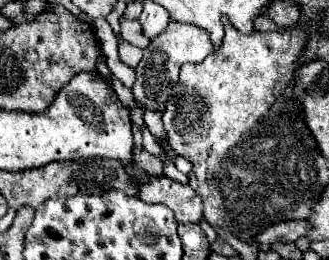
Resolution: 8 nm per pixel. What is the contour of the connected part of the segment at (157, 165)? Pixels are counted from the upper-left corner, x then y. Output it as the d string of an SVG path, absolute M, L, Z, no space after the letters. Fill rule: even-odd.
M134 147L132 157L136 157L134 165L136 165L138 171L148 173L150 177L164 177L164 165L166 165L166 163L164 163L160 157L148 153L146 149L138 149L138 147Z

